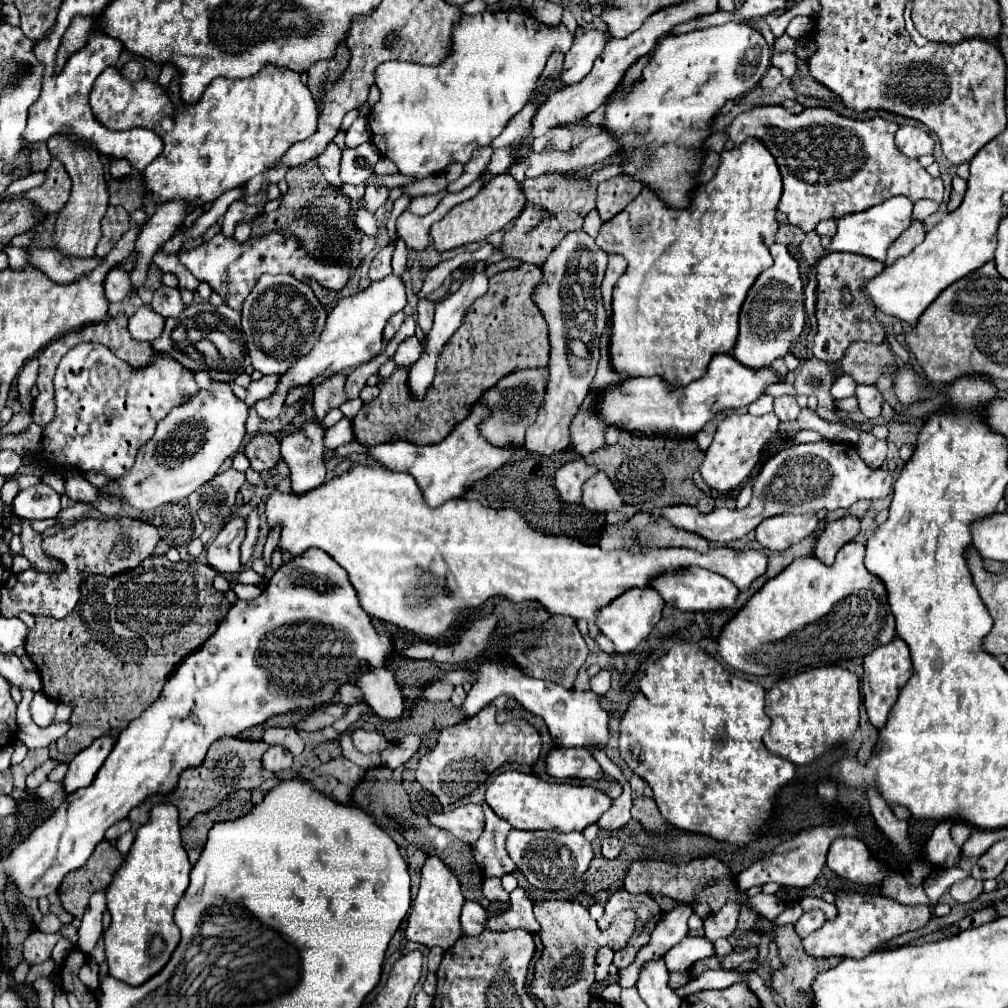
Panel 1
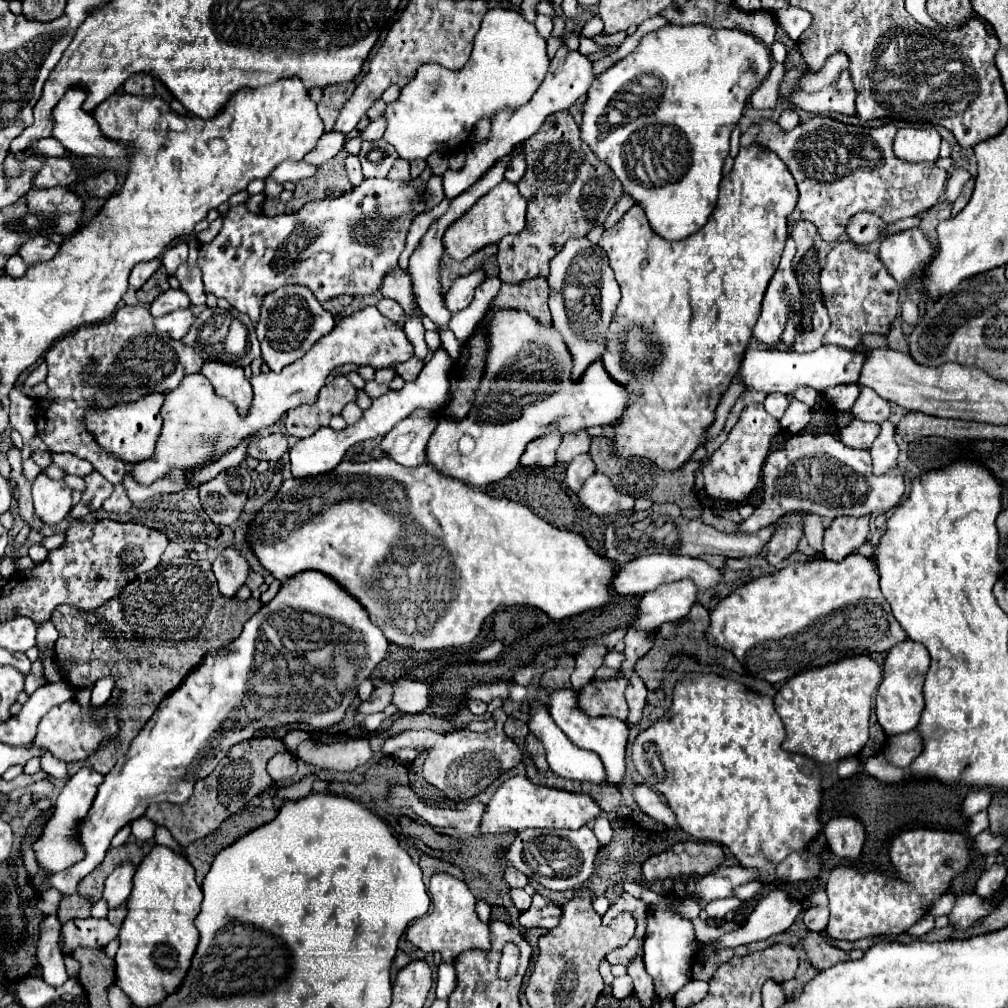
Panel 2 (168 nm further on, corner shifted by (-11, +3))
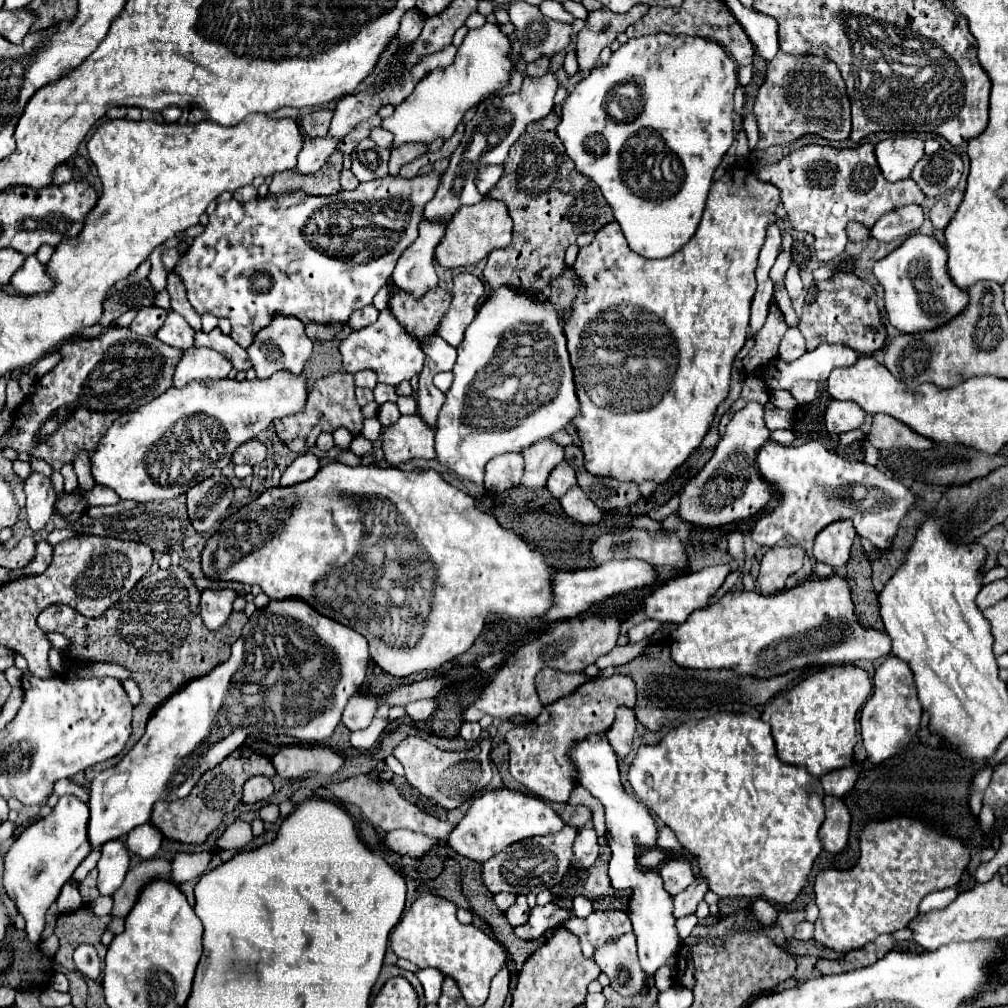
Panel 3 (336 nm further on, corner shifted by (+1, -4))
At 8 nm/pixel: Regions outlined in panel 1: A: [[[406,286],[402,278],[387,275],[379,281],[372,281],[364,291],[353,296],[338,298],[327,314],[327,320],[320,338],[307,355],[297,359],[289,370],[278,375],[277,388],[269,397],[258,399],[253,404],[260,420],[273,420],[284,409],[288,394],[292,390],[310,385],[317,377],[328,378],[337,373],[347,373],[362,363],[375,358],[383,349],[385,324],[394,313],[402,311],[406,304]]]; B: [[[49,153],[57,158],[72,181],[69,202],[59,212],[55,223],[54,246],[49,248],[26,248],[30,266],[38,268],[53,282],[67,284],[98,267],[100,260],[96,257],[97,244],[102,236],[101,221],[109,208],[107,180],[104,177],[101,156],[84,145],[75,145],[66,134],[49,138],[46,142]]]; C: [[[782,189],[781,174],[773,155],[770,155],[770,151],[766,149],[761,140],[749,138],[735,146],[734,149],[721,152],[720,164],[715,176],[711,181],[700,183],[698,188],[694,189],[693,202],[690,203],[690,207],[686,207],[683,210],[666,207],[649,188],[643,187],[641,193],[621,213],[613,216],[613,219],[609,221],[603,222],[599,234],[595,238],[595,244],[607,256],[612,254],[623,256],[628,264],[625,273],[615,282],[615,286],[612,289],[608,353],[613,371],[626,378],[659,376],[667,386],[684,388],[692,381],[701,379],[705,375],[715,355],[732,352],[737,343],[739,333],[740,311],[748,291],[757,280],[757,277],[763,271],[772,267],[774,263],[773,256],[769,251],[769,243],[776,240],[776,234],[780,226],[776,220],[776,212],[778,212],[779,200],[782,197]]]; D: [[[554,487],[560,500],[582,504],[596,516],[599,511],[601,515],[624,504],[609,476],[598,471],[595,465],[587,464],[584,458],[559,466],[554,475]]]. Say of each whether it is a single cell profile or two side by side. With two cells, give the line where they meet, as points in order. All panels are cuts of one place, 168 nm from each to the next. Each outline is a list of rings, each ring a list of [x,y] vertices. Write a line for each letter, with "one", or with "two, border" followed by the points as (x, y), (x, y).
A: one
B: two, border (54, 246), (69, 256), (95, 256)
C: one
D: two, border (598, 471), (582, 485), (582, 503)

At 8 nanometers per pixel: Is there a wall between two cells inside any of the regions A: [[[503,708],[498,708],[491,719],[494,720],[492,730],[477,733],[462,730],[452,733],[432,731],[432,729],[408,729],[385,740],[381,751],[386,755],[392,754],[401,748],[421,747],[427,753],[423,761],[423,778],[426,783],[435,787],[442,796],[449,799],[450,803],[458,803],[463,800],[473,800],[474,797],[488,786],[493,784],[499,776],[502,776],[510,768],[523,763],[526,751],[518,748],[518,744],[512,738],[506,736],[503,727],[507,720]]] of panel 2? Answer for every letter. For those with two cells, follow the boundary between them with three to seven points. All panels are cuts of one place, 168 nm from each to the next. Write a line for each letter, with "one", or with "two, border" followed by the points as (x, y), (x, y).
A: one

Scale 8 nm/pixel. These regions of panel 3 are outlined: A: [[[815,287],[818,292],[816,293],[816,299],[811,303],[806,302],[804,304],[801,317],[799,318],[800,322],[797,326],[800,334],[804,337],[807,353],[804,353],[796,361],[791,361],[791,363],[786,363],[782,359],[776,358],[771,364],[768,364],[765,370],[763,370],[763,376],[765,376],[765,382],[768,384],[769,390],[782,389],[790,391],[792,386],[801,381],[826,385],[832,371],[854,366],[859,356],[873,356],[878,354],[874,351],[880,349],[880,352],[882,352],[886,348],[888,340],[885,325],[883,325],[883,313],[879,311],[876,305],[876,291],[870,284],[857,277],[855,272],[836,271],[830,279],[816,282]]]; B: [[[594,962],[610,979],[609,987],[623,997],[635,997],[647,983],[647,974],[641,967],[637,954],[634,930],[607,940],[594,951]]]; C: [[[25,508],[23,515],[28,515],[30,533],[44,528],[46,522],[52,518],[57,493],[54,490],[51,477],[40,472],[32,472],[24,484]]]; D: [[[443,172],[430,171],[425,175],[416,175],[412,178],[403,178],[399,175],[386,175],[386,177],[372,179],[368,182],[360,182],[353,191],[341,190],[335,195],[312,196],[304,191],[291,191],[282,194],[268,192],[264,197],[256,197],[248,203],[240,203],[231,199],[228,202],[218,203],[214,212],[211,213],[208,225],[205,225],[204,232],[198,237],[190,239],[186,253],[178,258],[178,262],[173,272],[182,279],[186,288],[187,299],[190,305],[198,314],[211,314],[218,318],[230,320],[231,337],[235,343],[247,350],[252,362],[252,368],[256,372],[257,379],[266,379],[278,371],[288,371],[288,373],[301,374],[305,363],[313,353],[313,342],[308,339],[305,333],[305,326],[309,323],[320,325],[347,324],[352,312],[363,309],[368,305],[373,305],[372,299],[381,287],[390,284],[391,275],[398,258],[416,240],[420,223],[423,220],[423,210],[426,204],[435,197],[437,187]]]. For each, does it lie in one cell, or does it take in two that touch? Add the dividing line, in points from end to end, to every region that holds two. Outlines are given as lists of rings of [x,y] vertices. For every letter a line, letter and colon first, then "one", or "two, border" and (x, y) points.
A: two, border (807, 351), (821, 343), (832, 342), (845, 344), (859, 355)
B: one
C: one
D: two, border (305, 325), (294, 316), (278, 314), (255, 335), (247, 350)

